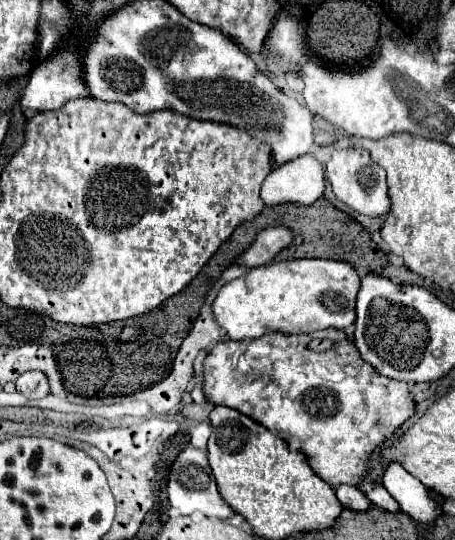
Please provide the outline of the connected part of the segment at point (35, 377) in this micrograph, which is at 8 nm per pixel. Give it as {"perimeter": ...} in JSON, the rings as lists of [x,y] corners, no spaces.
{"perimeter":[[[29,371],[29,373],[23,373],[17,381],[17,391],[23,393],[25,397],[29,399],[41,399],[49,393],[49,383],[47,383],[47,377],[45,373],[41,371]]]}

